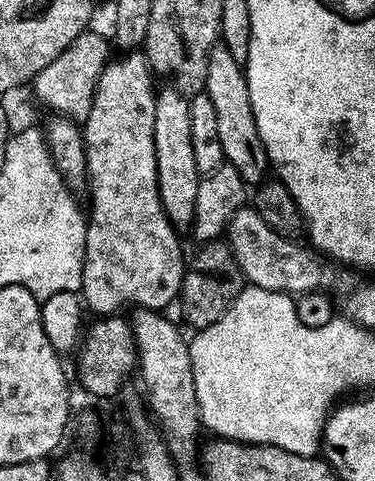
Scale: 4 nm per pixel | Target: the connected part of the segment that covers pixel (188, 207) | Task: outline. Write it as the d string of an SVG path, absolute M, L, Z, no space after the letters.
M172 84L167 85L156 90L154 112L154 156L158 164L158 192L166 216L177 231L184 232L191 227L194 220L194 204L198 200L198 184L202 176L194 164L189 99L183 90Z

